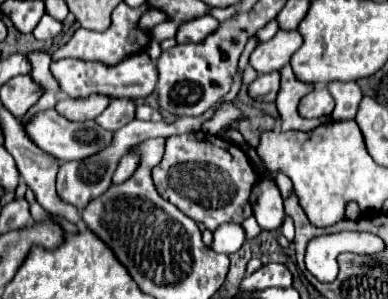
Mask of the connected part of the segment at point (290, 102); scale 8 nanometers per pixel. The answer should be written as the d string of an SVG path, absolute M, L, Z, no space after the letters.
M286 64L280 72L282 72L282 82L280 82L276 106L278 106L280 118L282 118L282 132L290 132L290 130L308 132L308 130L316 128L320 124L320 120L306 120L306 118L300 118L300 114L296 112L296 104L300 102L300 98L306 96L308 92L312 92L314 86L298 80L290 64Z

